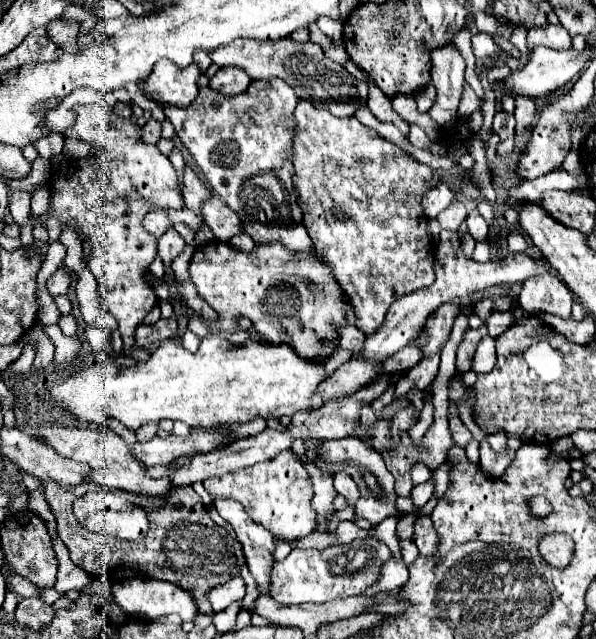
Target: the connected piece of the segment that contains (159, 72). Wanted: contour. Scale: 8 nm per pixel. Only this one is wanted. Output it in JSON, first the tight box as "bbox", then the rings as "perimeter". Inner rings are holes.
{"bbox":[147,62,201,106],"perimeter":[[[157,62],[151,76],[147,78],[147,90],[153,92],[159,104],[171,106],[189,106],[193,98],[199,94],[199,80],[201,70],[197,64],[189,68],[173,66],[173,62]]]}

